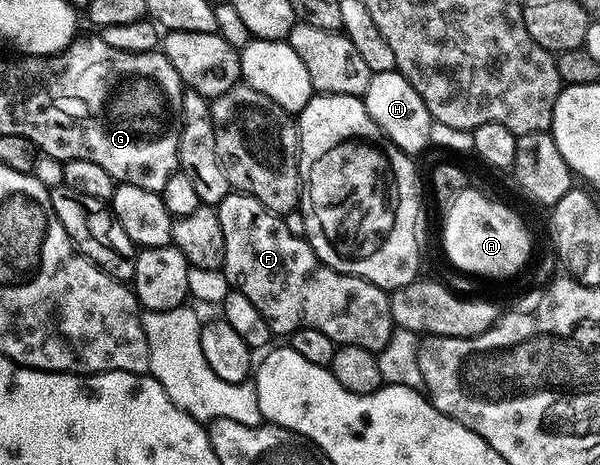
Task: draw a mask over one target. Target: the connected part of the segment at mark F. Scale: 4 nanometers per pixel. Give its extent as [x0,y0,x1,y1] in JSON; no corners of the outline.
[215,192,394,352]

